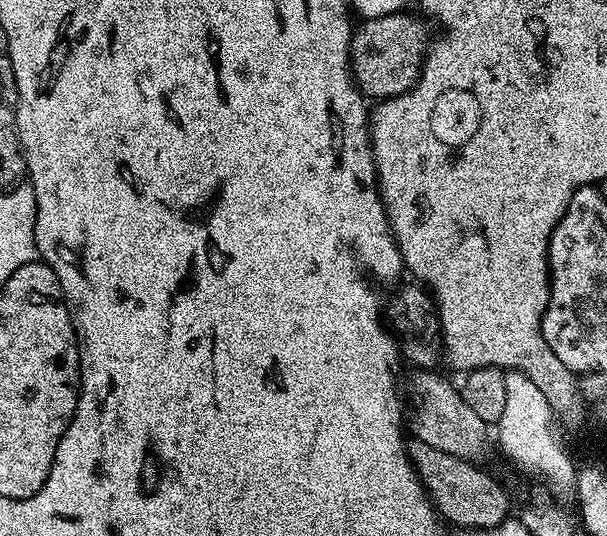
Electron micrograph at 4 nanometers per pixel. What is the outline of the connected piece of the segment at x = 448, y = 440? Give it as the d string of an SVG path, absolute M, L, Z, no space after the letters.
M417 369L413 371L414 375L409 379L409 395L413 398L413 407L411 403L411 423L413 419L412 434L423 440L427 445L435 445L435 449L443 449L443 453L451 453L451 457L465 459L468 463L480 464L481 459L489 455L489 439L491 443L491 427L483 421L483 417L477 416L475 412L463 401L461 392L456 382L452 383L449 379L437 375L433 369Z

